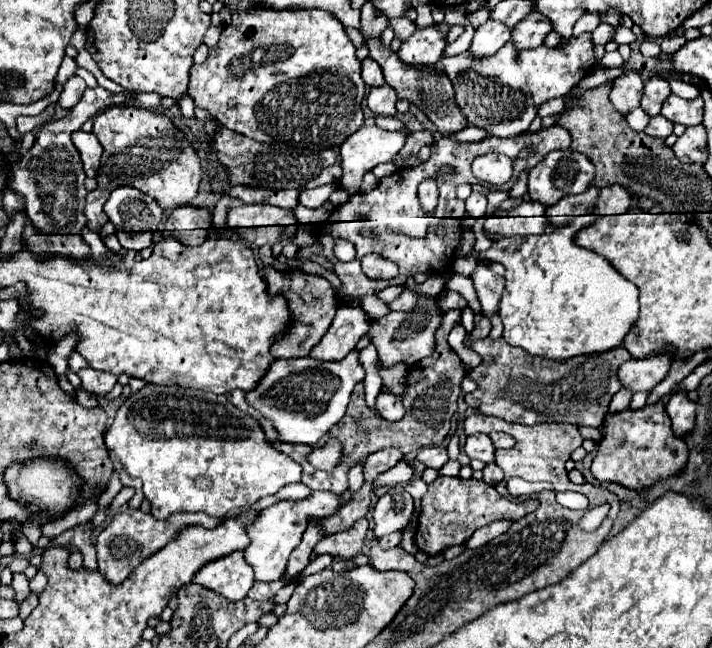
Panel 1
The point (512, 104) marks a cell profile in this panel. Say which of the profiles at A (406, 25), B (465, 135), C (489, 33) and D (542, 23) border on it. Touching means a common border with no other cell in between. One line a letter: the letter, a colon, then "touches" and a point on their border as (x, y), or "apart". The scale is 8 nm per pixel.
A: apart
B: touches (480, 128)
C: touches (487, 56)
D: touches (524, 49)

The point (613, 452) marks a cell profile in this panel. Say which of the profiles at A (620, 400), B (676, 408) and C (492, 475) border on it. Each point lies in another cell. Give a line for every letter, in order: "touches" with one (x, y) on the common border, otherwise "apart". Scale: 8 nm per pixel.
A: touches (618, 411)
B: touches (671, 422)
C: apart

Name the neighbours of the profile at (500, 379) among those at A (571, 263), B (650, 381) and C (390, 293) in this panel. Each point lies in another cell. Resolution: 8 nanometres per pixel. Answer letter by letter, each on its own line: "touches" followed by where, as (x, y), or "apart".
A: touches (556, 359)
B: touches (620, 369)
C: apart

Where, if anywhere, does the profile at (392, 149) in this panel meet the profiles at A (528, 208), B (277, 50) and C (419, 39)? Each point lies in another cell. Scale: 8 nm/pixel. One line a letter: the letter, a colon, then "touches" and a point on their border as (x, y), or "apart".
A: apart
B: touches (351, 134)
C: apart

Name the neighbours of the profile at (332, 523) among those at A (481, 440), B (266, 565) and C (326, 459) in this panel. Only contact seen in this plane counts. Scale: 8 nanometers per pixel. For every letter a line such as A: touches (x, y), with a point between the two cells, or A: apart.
A: apart
B: touches (323, 516)
C: apart

